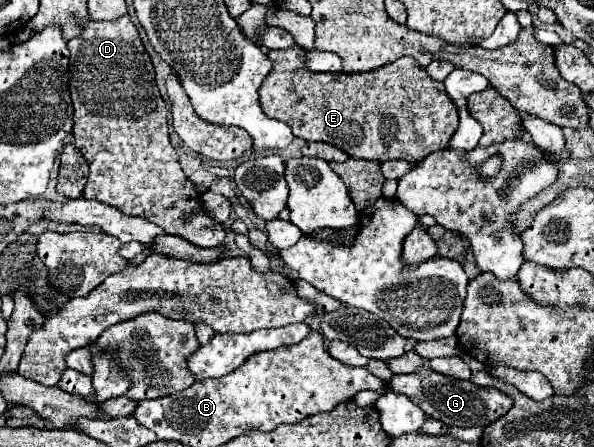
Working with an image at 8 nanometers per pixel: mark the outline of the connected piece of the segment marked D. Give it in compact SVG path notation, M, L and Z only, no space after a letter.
M130 18L86 22L68 48L74 104L72 144L90 166L82 196L116 206L126 216L146 218L166 234L186 238L194 246L220 246L226 232L204 214L200 194L178 164L168 138L168 110L154 82L154 66Z

